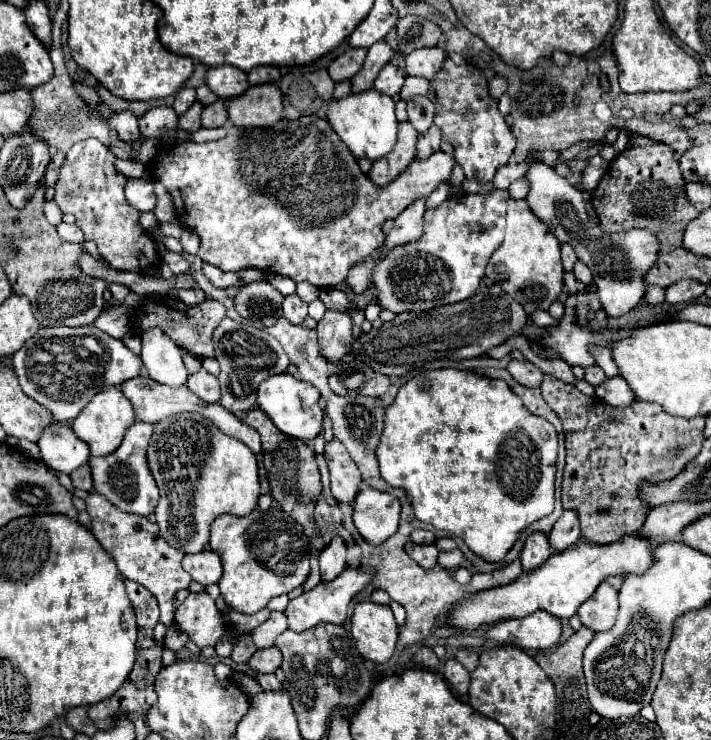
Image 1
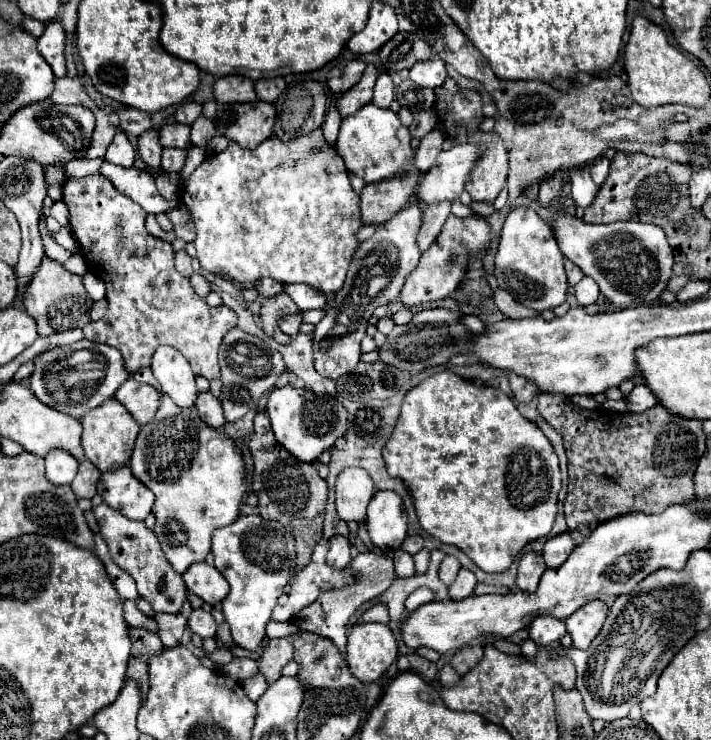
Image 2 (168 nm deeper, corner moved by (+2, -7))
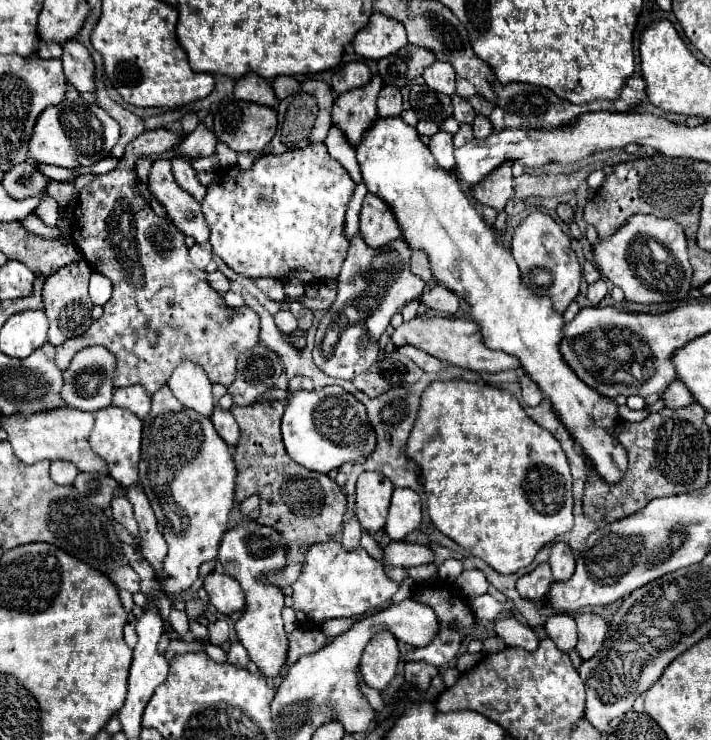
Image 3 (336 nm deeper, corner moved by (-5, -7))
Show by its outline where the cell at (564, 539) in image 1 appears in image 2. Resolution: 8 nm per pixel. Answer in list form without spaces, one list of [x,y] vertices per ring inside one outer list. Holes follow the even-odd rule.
[[[566,531],[566,533],[560,533],[546,541],[542,557],[548,567],[560,567],[570,557],[572,551],[574,551],[574,541],[572,541],[570,533]]]

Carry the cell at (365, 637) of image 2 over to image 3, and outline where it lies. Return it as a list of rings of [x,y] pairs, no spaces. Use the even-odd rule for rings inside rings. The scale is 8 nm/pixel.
[[[381,631],[375,633],[367,643],[359,663],[359,671],[369,687],[383,691],[393,681],[397,673],[397,663],[399,663],[397,639],[389,631]]]

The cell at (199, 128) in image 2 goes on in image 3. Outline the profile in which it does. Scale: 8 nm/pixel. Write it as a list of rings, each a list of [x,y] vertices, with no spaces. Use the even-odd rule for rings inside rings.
[[[199,123],[199,127],[191,135],[183,137],[183,141],[177,147],[177,155],[187,161],[197,157],[209,157],[215,153],[215,145],[217,145],[215,135],[207,131],[203,123]]]

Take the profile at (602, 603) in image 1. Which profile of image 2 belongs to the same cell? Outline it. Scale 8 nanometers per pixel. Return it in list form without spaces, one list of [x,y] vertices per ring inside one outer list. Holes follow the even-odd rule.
[[[590,601],[588,605],[580,607],[566,619],[566,629],[574,639],[574,647],[586,649],[590,647],[592,639],[600,633],[608,615],[608,605],[604,601]]]

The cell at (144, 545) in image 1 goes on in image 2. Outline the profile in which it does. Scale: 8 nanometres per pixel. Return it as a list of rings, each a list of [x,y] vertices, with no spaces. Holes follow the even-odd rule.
[[[106,503],[94,507],[94,515],[100,525],[100,535],[106,541],[114,563],[118,563],[118,567],[122,567],[126,573],[130,573],[130,577],[134,577],[140,597],[146,599],[156,613],[180,611],[182,601],[186,599],[186,585],[184,585],[182,575],[174,573],[174,569],[170,569],[170,563],[166,561],[154,531],[150,531],[144,525],[144,521],[132,521],[132,519],[124,517],[120,511],[108,507]]]

